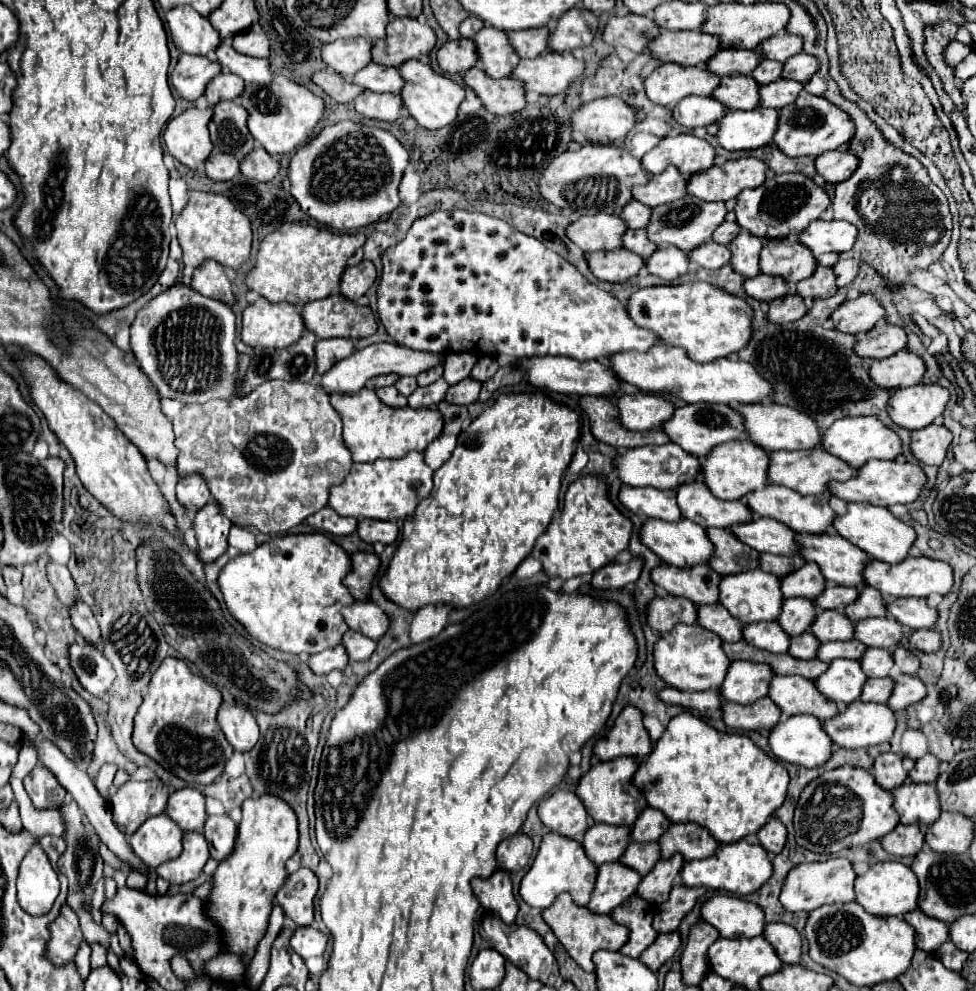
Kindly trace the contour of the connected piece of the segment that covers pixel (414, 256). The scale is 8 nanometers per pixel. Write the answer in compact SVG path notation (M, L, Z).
M435 211L427 217L417 219L411 229L407 231L407 237L397 243L395 247L389 247L383 253L383 277L377 287L377 313L381 323L385 325L387 333L395 339L397 345L405 345L409 349L419 349L419 351L433 351L433 353L457 353L457 351L473 351L477 355L493 355L497 353L501 357L511 357L511 359L525 359L525 357L535 357L535 355L565 355L573 357L577 361L589 361L589 359L609 359L621 351L649 351L653 345L659 343L657 335L653 331L647 331L643 327L637 327L633 319L629 319L627 309L621 305L617 297L611 293L599 289L597 285L591 285L571 263L567 263L561 255L549 251L541 241L517 231L509 223L477 213L477 211Z

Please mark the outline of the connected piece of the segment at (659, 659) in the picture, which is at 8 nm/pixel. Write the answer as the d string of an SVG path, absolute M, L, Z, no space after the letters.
M679 623L673 631L661 635L655 645L655 671L671 687L681 691L707 691L719 689L731 659L723 651L723 641L713 631L701 625Z

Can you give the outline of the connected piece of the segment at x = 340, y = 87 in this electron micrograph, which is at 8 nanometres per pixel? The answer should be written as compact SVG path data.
M323 69L313 75L313 83L317 83L333 101L337 103L351 103L357 95L361 95L365 89L357 87L343 75L337 75L333 69Z

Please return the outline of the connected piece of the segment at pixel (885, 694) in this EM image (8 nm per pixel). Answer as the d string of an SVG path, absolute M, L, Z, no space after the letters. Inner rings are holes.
M883 677L883 679L867 679L861 701L873 701L873 703L887 703L889 695L893 693L893 679Z

